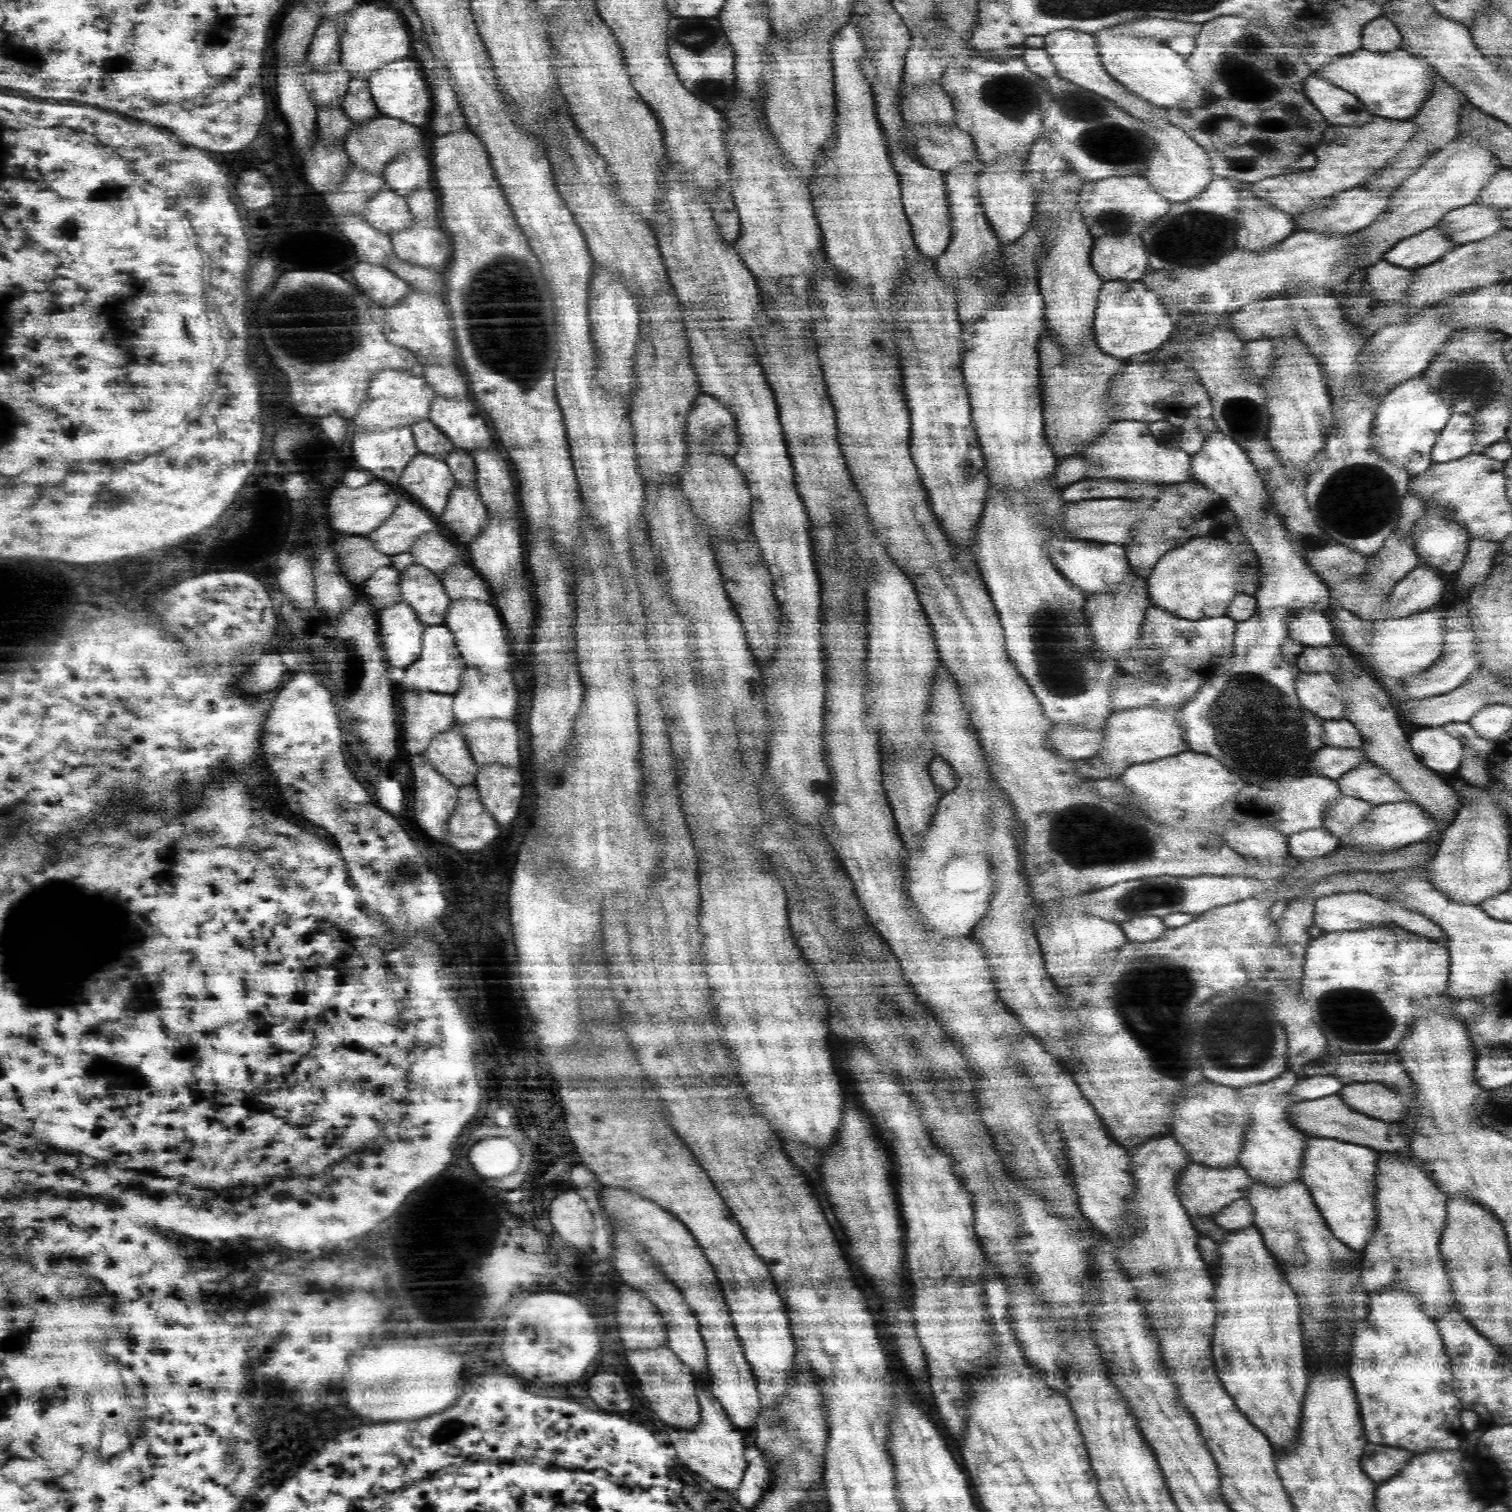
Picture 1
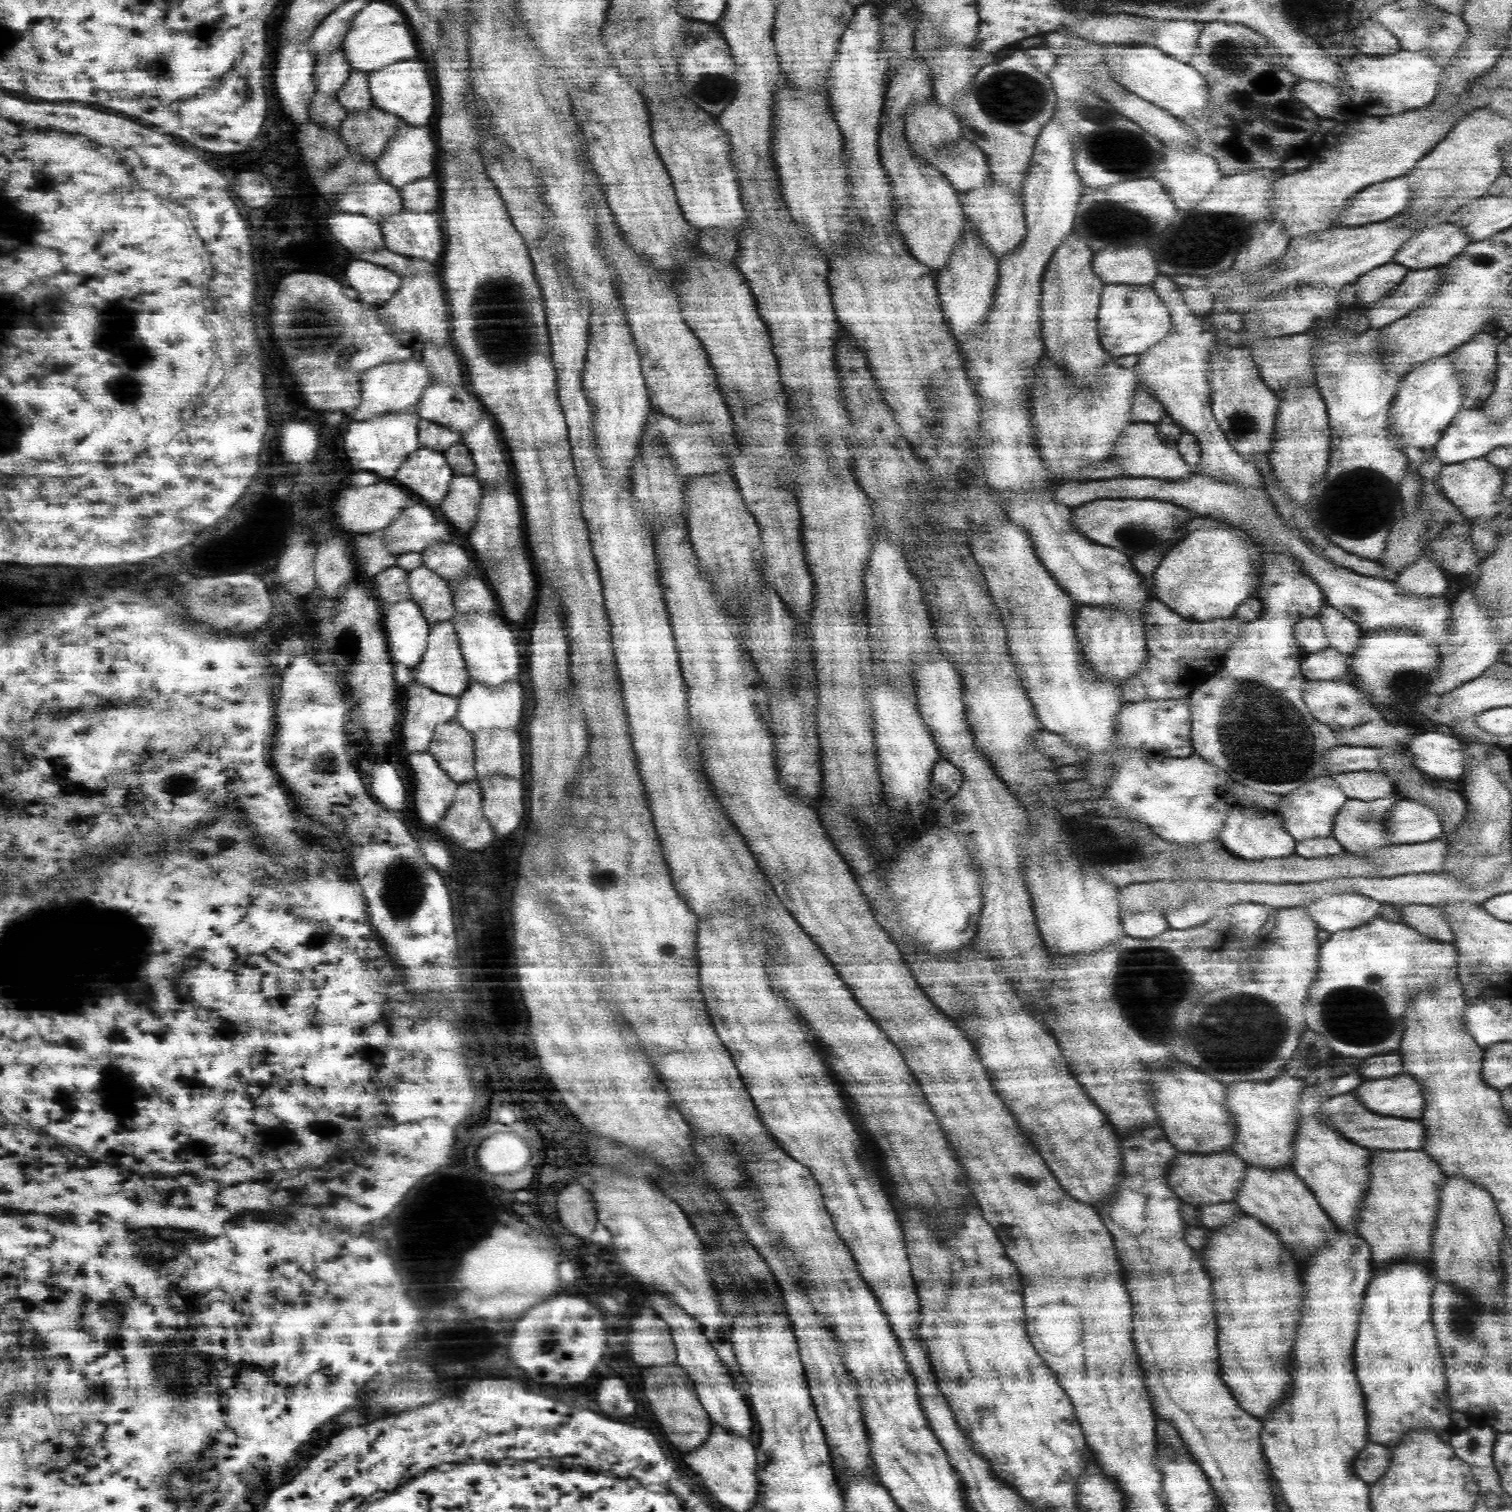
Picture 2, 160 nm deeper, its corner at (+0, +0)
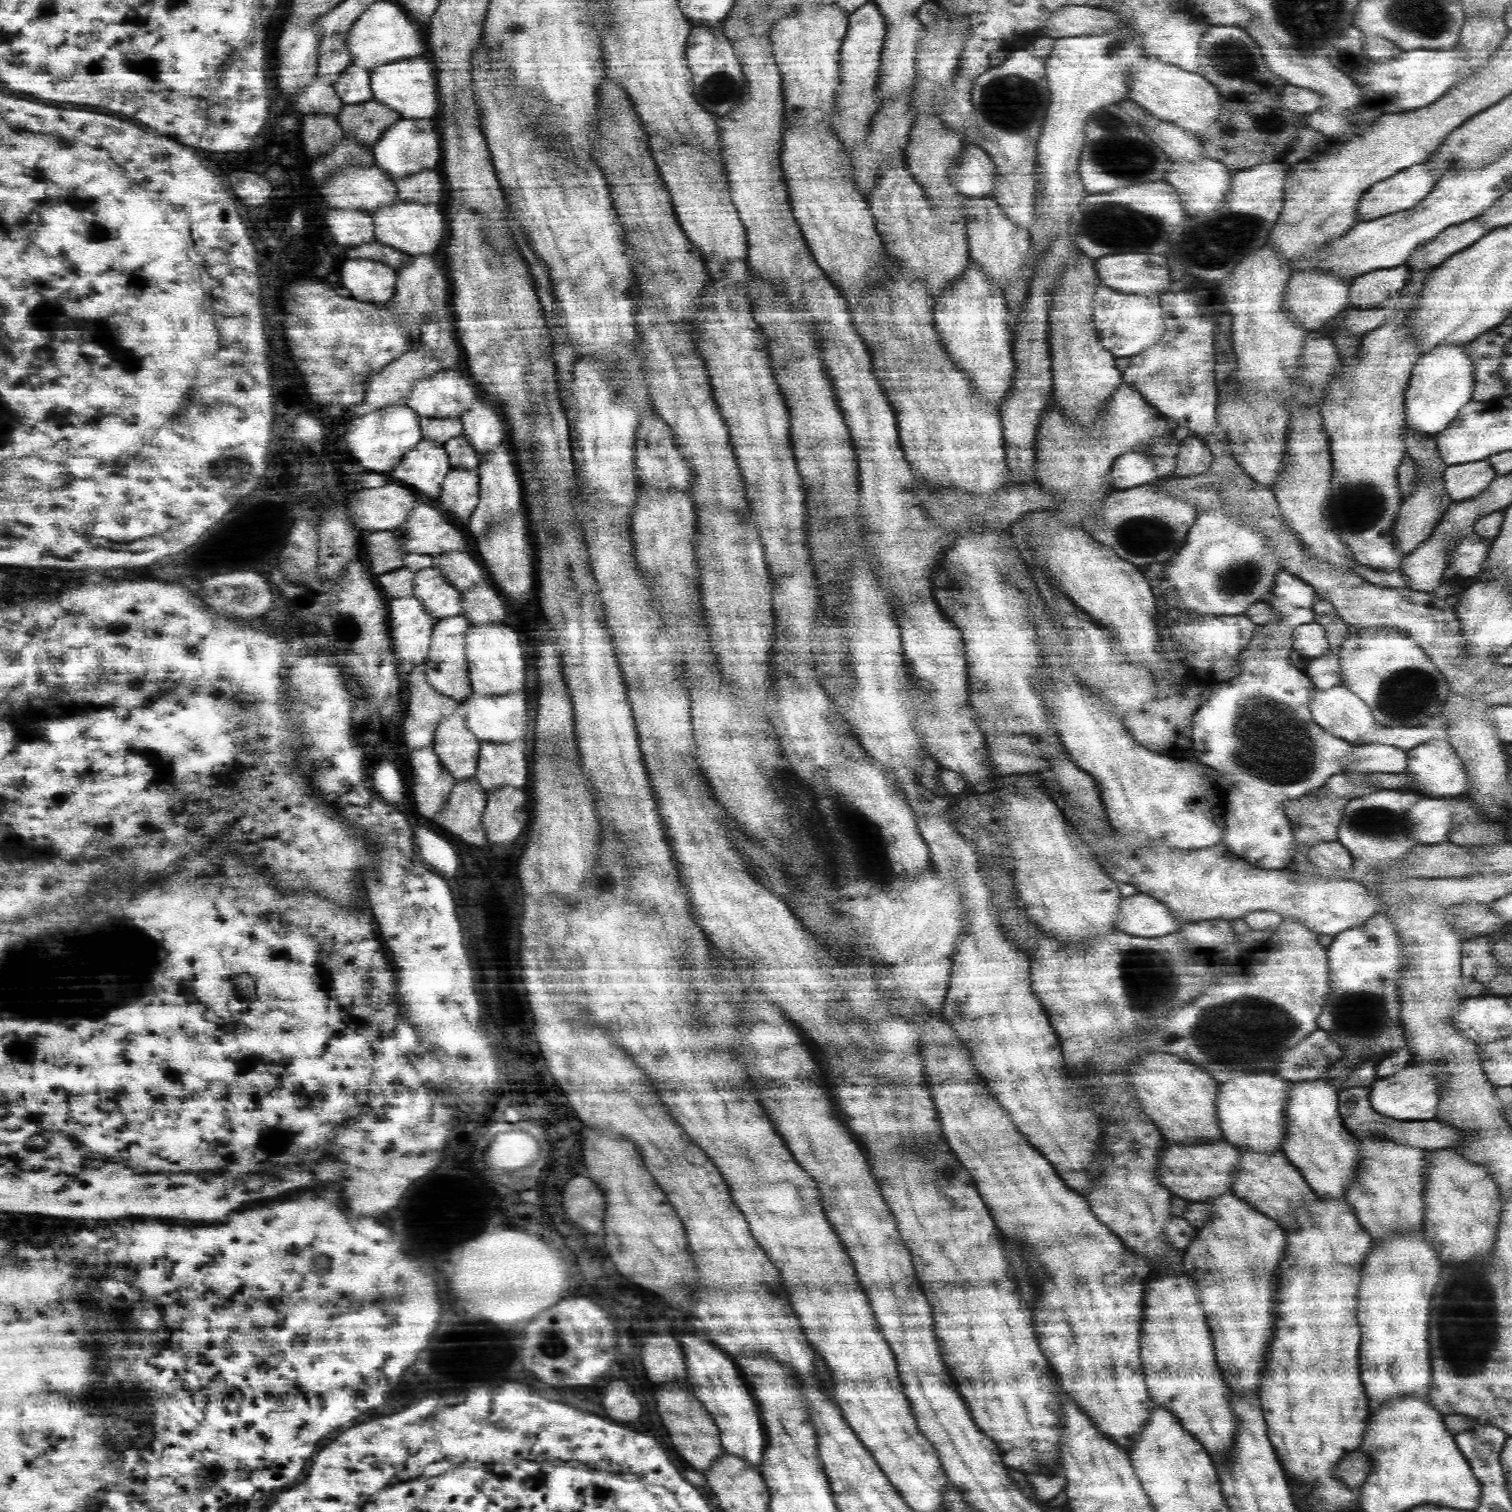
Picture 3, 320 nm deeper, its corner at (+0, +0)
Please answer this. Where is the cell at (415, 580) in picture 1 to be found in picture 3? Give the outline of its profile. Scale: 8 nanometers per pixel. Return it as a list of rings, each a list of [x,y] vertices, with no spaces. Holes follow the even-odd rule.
[[[432,566],[415,572],[414,596],[435,619],[458,616],[462,612],[461,592]]]

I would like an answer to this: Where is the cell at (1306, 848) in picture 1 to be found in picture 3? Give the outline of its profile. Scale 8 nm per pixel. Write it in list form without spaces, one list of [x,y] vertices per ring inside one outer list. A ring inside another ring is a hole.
[[[1320,841],[1310,844],[1306,852],[1309,862],[1312,865],[1323,868],[1327,872],[1336,872],[1336,870],[1350,870],[1358,862],[1349,851],[1339,841]]]

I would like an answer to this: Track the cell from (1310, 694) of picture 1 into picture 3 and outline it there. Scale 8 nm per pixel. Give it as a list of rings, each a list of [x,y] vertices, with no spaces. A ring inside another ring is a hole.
[[[1344,684],[1332,686],[1328,690],[1312,690],[1309,710],[1316,724],[1340,738],[1348,738],[1348,742],[1352,742],[1354,746],[1364,744],[1362,740],[1358,740],[1362,734],[1368,736],[1376,730],[1376,722],[1367,704]],[[1366,716],[1368,716],[1368,722],[1366,722]]]

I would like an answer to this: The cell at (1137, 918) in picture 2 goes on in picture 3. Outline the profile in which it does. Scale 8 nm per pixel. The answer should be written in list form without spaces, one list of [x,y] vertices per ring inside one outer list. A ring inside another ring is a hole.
[[[1146,894],[1126,898],[1119,903],[1116,928],[1134,936],[1164,936],[1178,930],[1178,922],[1161,901]]]

